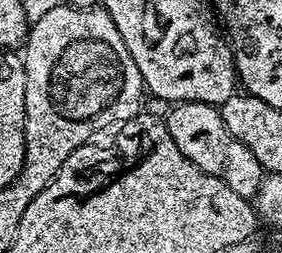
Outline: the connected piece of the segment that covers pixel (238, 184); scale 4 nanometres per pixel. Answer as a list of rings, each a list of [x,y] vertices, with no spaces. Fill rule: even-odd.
[[[182,101],[171,106],[166,120],[174,143],[178,143],[178,151],[182,151],[190,163],[194,163],[203,173],[214,175],[214,179],[222,179],[230,191],[238,191],[238,195],[249,199],[255,198],[266,170],[260,166],[258,159],[254,159],[246,143],[230,135],[230,127],[226,127],[217,106],[201,101]]]

